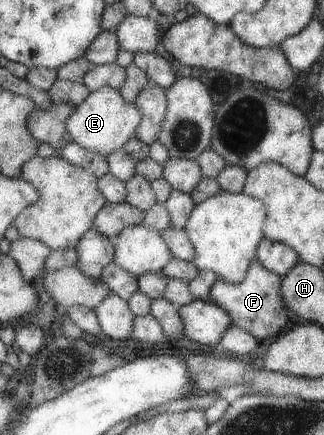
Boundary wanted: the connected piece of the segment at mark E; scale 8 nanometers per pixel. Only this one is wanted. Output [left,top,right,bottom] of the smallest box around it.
[66,86,144,158]

